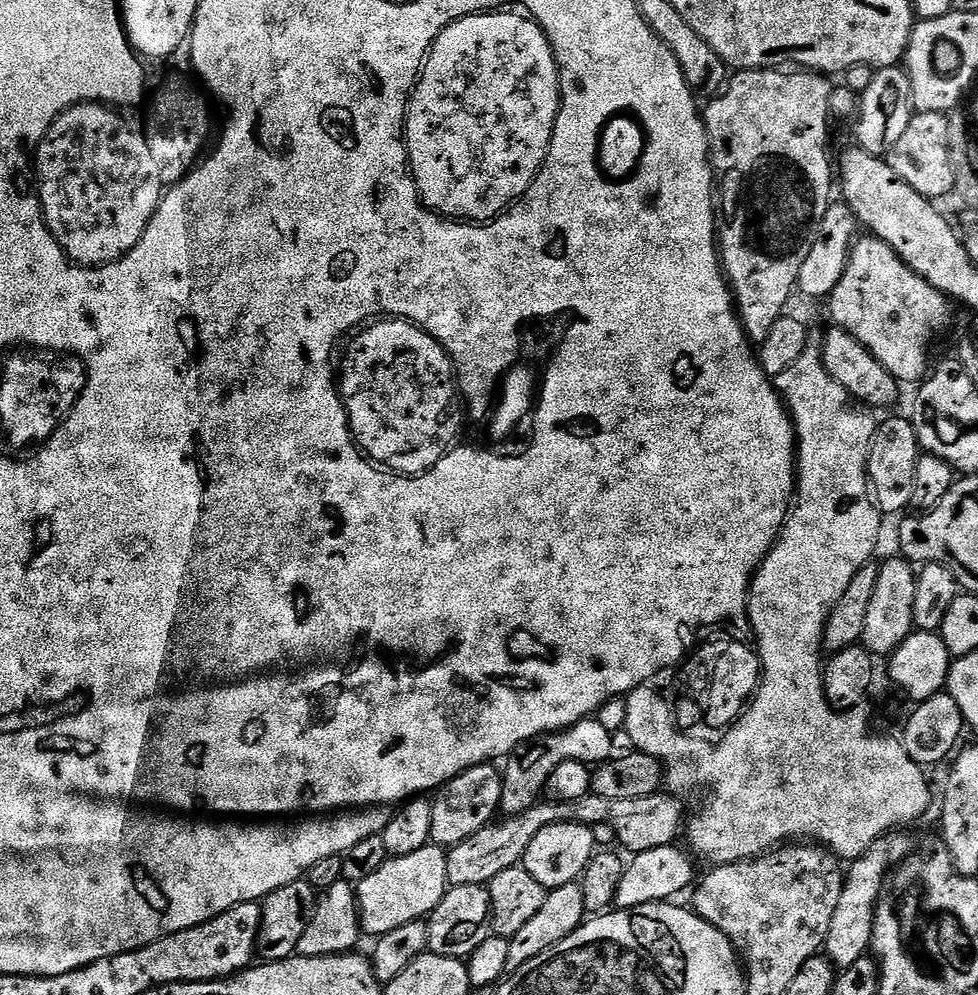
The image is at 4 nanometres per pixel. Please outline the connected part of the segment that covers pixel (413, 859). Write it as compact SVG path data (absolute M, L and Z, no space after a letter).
M431 843L414 854L394 856L361 884L355 885L356 905L360 907L360 927L365 937L379 938L406 926L406 922L424 920L442 902L450 887L446 874L445 849Z

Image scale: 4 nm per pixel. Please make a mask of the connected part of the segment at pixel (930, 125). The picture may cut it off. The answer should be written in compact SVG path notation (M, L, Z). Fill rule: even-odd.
M917 111L907 128L899 131L894 143L886 153L890 170L894 170L894 174L898 174L898 178L902 178L902 182L906 182L915 192L922 194L926 199L933 202L939 201L939 196L946 195L948 191L951 193L956 186L951 156L948 153L947 124L948 117L943 112L930 113Z

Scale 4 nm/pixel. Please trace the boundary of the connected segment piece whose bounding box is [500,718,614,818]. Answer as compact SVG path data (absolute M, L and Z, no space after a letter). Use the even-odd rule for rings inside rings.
M600 718L583 720L563 732L545 732L543 736L535 736L533 740L520 745L507 757L505 764L508 765L503 765L504 786L500 812L511 818L521 816L523 812L534 807L545 795L550 774L554 774L554 770L558 770L562 762L577 760L589 766L596 766L608 763L613 756L612 736Z

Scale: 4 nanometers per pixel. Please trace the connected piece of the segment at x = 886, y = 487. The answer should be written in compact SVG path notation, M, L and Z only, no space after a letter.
M907 415L881 419L872 440L872 449L868 455L868 478L874 503L881 513L903 513L912 503L914 494L914 474L920 461L922 449L915 426Z

